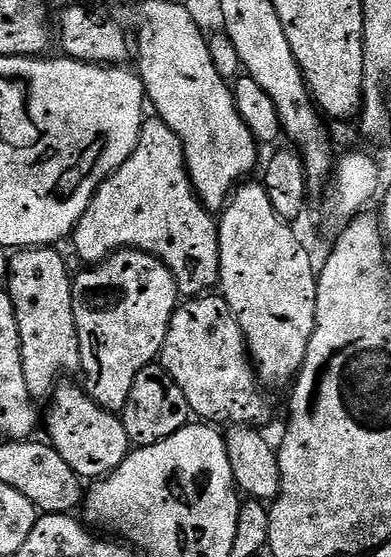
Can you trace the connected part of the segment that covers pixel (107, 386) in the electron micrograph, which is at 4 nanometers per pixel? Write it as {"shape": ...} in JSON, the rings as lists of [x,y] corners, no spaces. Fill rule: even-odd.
{"shape":[[[133,249],[115,251],[102,263],[93,264],[73,276],[70,285],[72,313],[78,334],[80,353],[80,375],[86,378],[84,390],[98,407],[111,413],[121,412],[128,393],[132,391],[132,381],[143,374],[150,362],[159,358],[162,342],[166,336],[166,326],[170,323],[175,307],[180,303],[178,284],[174,275],[153,255]]]}

